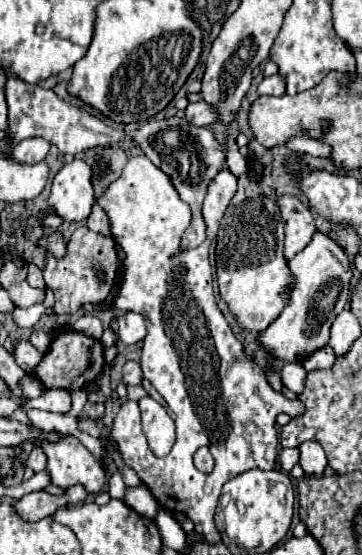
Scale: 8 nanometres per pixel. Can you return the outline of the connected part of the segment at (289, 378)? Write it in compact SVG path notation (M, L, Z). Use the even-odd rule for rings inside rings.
M285 364L283 366L283 372L281 372L281 378L283 378L283 384L293 390L295 394L301 394L301 390L305 388L305 374L307 370L301 366L301 364Z

